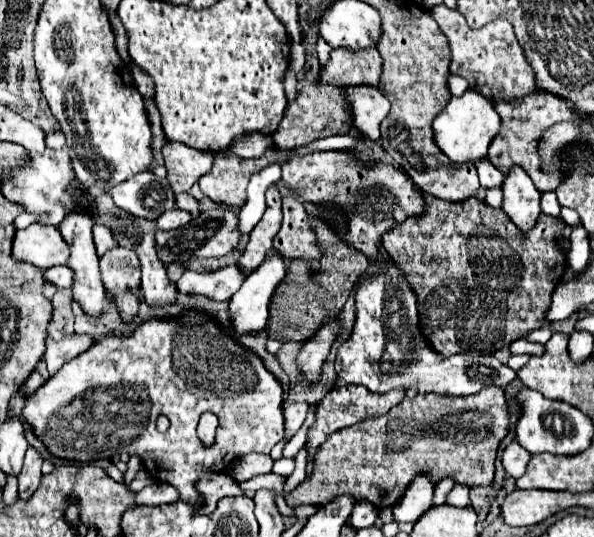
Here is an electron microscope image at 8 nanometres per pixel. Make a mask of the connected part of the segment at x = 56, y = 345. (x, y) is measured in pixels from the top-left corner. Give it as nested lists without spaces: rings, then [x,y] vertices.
[[[73,333],[73,335],[65,335],[61,339],[47,337],[43,359],[47,363],[49,375],[55,375],[63,363],[67,363],[69,359],[81,355],[91,345],[93,345],[93,337],[89,337],[89,335],[75,335]]]

